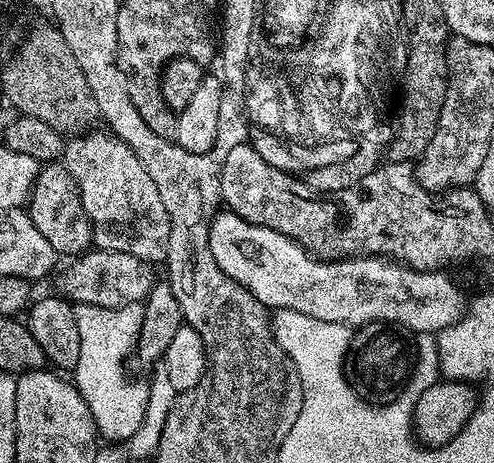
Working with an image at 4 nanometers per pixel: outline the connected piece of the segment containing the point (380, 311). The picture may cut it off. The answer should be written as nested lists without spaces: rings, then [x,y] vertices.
[[[223,209],[211,221],[209,229],[209,237],[207,238],[207,248],[209,253],[213,253],[213,261],[217,261],[217,265],[224,273],[233,281],[237,281],[245,289],[249,289],[249,293],[253,293],[253,297],[257,297],[257,301],[261,301],[264,307],[268,309],[278,309],[281,311],[296,311],[297,313],[305,313],[305,317],[317,317],[317,321],[333,321],[337,325],[345,325],[349,329],[358,329],[366,325],[366,323],[394,323],[396,327],[406,329],[411,333],[420,331],[429,331],[438,333],[444,331],[451,323],[454,323],[461,314],[461,307],[455,304],[455,283],[450,279],[450,274],[441,271],[414,271],[411,267],[405,267],[402,263],[397,263],[382,257],[356,257],[354,259],[317,259],[304,249],[300,243],[294,239],[285,237],[281,233],[277,233],[268,227],[261,225],[253,225],[249,221],[245,221],[241,217],[237,217],[233,212]]]

